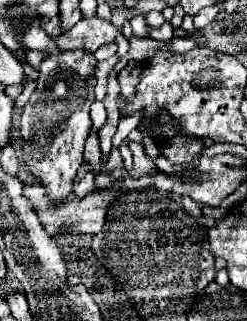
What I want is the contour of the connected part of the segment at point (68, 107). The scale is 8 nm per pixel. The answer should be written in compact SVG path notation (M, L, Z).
M38 19L24 33L24 41L30 49L48 51L50 57L40 63L40 79L34 95L24 107L20 119L20 139L22 139L22 159L30 173L42 183L46 195L56 205L62 203L76 181L78 169L84 163L84 143L90 133L90 105L94 101L94 55L90 51L58 51L54 39L38 27Z

